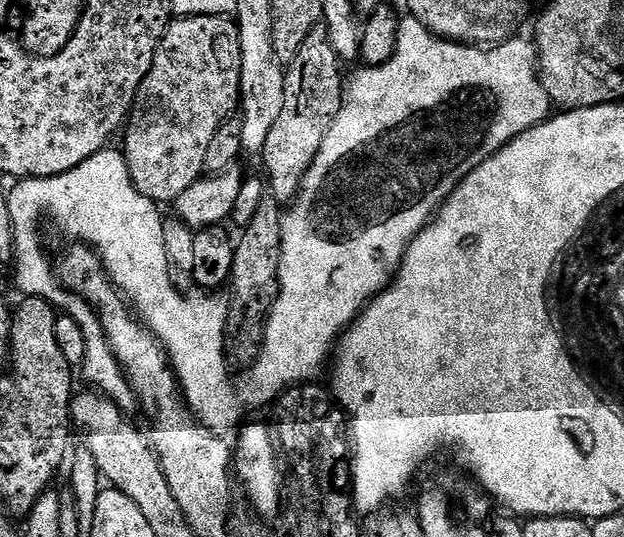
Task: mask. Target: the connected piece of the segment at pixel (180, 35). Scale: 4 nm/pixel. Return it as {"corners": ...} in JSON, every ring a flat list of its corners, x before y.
{"corners":[[184,16,168,23,155,51,153,66,131,103,129,123,122,133,123,159,129,166,133,186,145,198,160,206,170,205,204,175,205,153,209,142,213,142,213,134,232,119,231,111,240,107,240,70,239,31,227,16]]}

